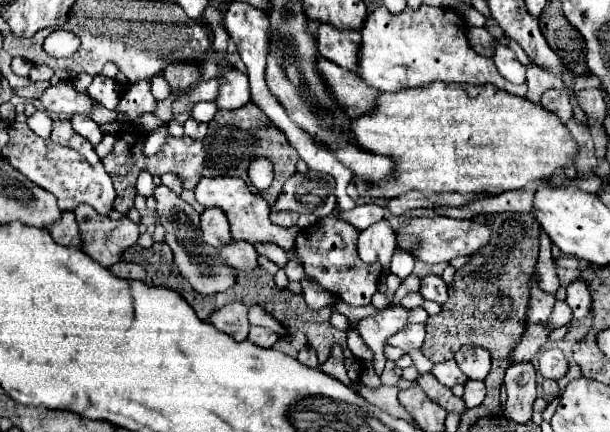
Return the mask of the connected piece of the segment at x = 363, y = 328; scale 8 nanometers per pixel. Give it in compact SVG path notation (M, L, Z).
M392 305L358 323L350 323L352 327L360 331L364 343L374 351L374 369L378 375L382 375L384 365L386 365L386 357L384 357L386 339L396 335L396 331L408 325L408 313L410 311L406 307Z

